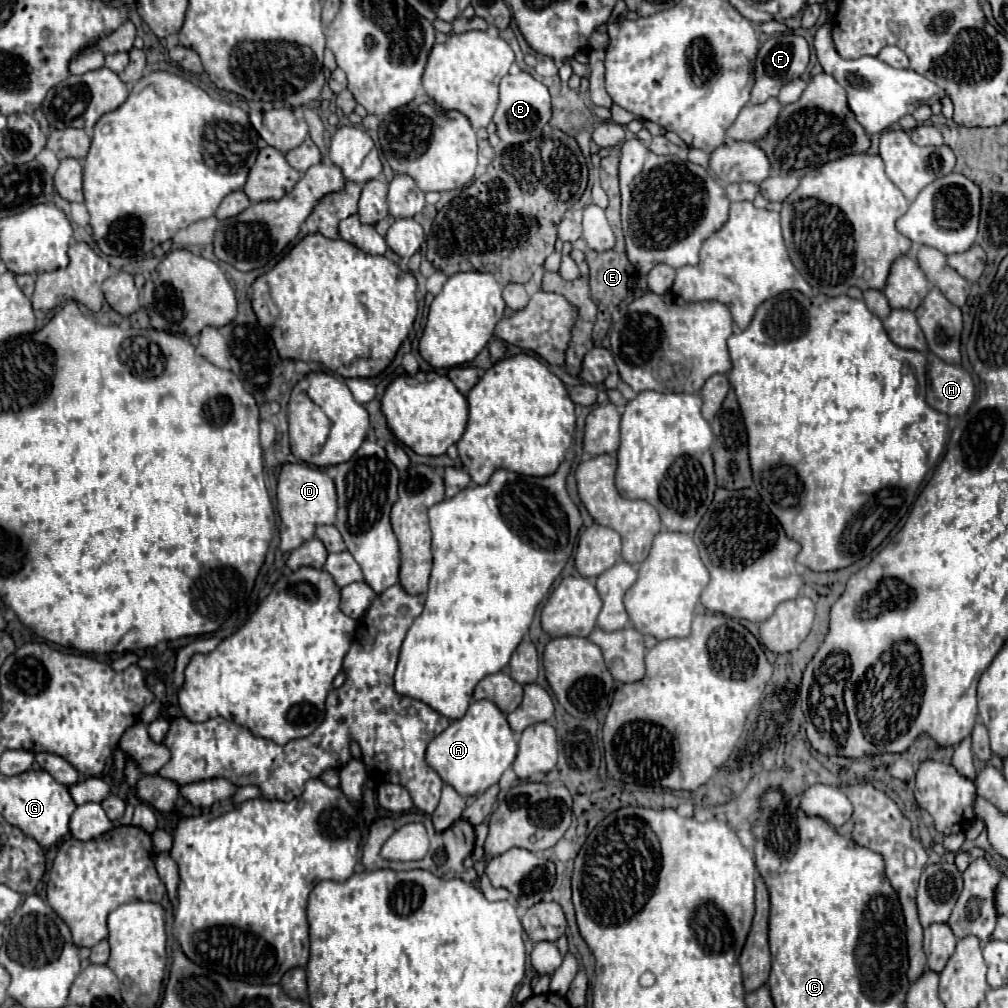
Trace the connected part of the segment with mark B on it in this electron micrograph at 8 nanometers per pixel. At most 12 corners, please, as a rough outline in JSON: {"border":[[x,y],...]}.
{"border":[[529,72],[507,74],[493,116],[505,144],[539,138],[551,96]]}

